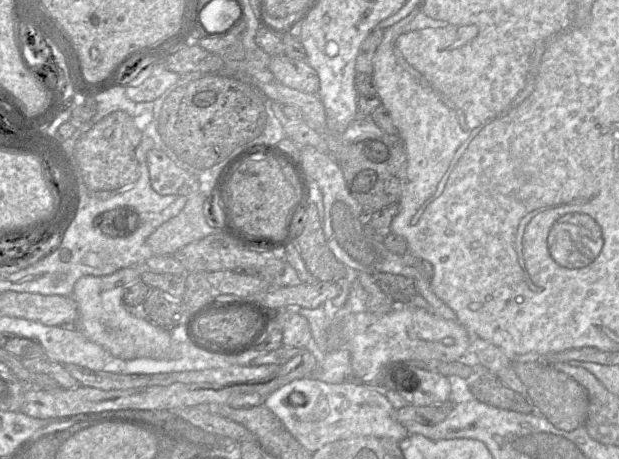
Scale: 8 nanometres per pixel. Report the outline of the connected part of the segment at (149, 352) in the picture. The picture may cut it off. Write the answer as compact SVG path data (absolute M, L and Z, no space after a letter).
M127 267L120 269L106 276L86 275L81 277L74 285L71 297L77 304L79 317L77 320L77 328L92 342L102 346L113 356L131 360L137 358L152 358L157 360L170 360L180 358L180 342L187 340L173 340L170 331L163 329L146 318L139 318L131 314L123 301L123 294L127 287L141 281L140 269Z

